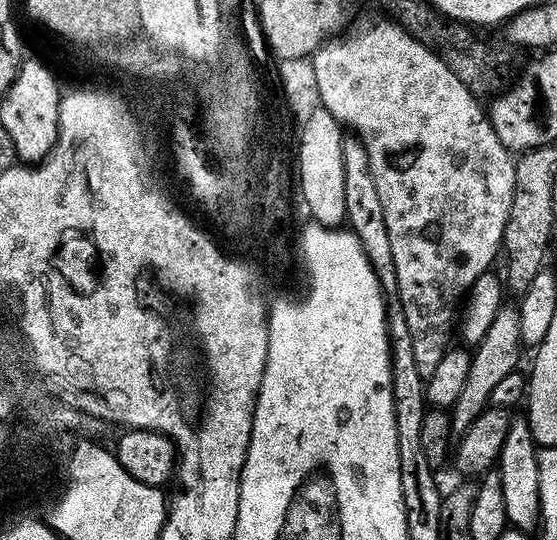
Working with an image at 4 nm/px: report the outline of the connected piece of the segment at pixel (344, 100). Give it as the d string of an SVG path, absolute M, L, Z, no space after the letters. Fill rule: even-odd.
M389 18L378 19L375 23L366 23L355 29L351 35L343 39L331 38L322 44L312 56L316 88L319 90L319 101L332 117L345 125L359 141L368 149L368 161L372 169L372 177L376 181L376 193L380 193L380 205L384 205L384 221L388 224L388 241L392 245L392 261L396 261L396 281L400 301L404 305L404 317L408 317L408 329L412 333L412 350L416 356L416 369L420 369L420 377L428 380L440 365L441 359L452 346L450 338L456 335L456 320L460 315L460 301L465 300L467 291L481 274L494 267L494 258L499 258L502 251L502 234L504 225L508 225L508 213L512 209L512 197L516 189L515 156L496 137L496 129L492 129L487 108L480 104L479 96L474 95L448 69L448 65L438 56L433 47L426 47L419 39L414 38L401 23Z

